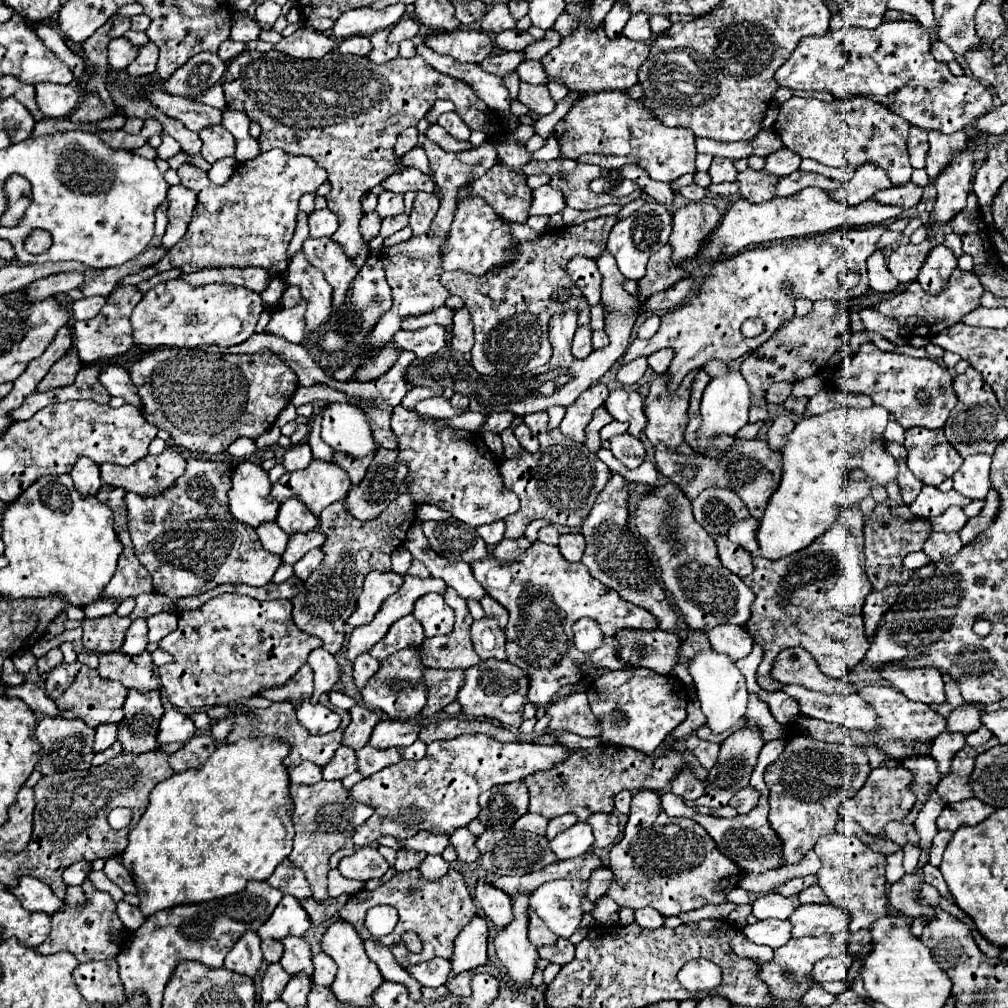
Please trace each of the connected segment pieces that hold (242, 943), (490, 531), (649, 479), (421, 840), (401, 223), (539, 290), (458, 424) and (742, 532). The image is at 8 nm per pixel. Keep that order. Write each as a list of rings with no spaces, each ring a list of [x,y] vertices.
[[[244,932],[244,936],[234,944],[234,948],[228,952],[224,966],[232,972],[244,974],[254,978],[254,974],[262,966],[262,950],[260,950],[260,936],[258,932]]]
[[[498,520],[498,522],[488,524],[488,526],[478,526],[476,532],[482,536],[482,540],[484,540],[488,546],[494,546],[494,544],[498,544],[498,542],[504,538],[504,522]]]
[[[608,458],[606,460],[606,464],[608,464],[608,468],[612,470],[612,472],[618,472],[618,474],[622,474],[626,480],[630,480],[630,482],[642,482],[642,484],[648,484],[648,486],[656,486],[656,482],[658,482],[658,472],[656,472],[656,466],[654,466],[654,462],[652,460],[644,460],[638,468],[634,468],[634,470],[628,470],[626,466],[622,466],[618,460],[614,460],[614,458]]]
[[[418,832],[410,840],[400,840],[400,848],[424,850],[428,854],[442,854],[448,844],[450,844],[448,834],[430,834],[430,832]]]
[[[398,214],[398,216],[394,216],[394,218],[384,218],[384,220],[382,220],[382,228],[380,228],[380,236],[382,236],[382,238],[388,238],[388,236],[392,236],[394,232],[402,230],[406,224],[408,224],[408,216],[406,216],[406,214]]]
[[[600,216],[596,220],[588,220],[580,226],[564,226],[562,230],[546,232],[534,242],[520,242],[520,246],[516,250],[516,260],[512,264],[508,264],[506,268],[498,268],[486,276],[474,276],[474,274],[466,274],[466,272],[444,272],[440,276],[442,286],[446,290],[450,290],[452,294],[460,296],[464,300],[466,310],[472,316],[474,340],[476,340],[476,344],[472,348],[472,364],[478,374],[494,374],[498,368],[500,368],[500,372],[516,370],[518,374],[522,374],[536,366],[546,364],[552,356],[552,346],[548,342],[548,322],[550,322],[552,314],[564,312],[568,308],[578,310],[578,330],[572,340],[572,356],[580,358],[580,360],[590,356],[590,352],[594,350],[592,348],[592,330],[588,326],[590,324],[588,322],[590,306],[588,306],[586,298],[582,296],[580,288],[566,274],[566,264],[574,256],[585,256],[593,260],[598,258],[606,250],[606,238],[616,222],[618,222],[618,216]]]
[[[464,412],[456,418],[448,418],[446,424],[452,428],[460,428],[460,430],[478,430],[478,426],[482,426],[486,422],[484,414],[476,414],[476,412]]]
[[[748,516],[746,520],[738,520],[738,522],[734,522],[734,526],[728,530],[728,538],[734,542],[734,544],[738,544],[738,546],[742,546],[744,550],[748,550],[748,552],[756,552],[758,550],[758,542],[756,542],[756,530],[758,530],[758,520],[756,518],[752,518],[752,516]]]

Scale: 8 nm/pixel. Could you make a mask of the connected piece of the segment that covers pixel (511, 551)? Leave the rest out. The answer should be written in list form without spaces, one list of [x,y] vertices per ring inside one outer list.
[[[520,536],[518,540],[502,540],[502,542],[494,548],[492,556],[498,558],[498,560],[516,560],[516,558],[518,558],[522,552],[526,552],[530,546],[532,546],[532,542],[530,542],[526,536]]]

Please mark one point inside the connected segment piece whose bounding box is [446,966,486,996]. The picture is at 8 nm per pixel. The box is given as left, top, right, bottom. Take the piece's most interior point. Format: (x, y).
(459, 984)

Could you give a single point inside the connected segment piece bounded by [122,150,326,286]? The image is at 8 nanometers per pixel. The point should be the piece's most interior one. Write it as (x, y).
(249, 221)

